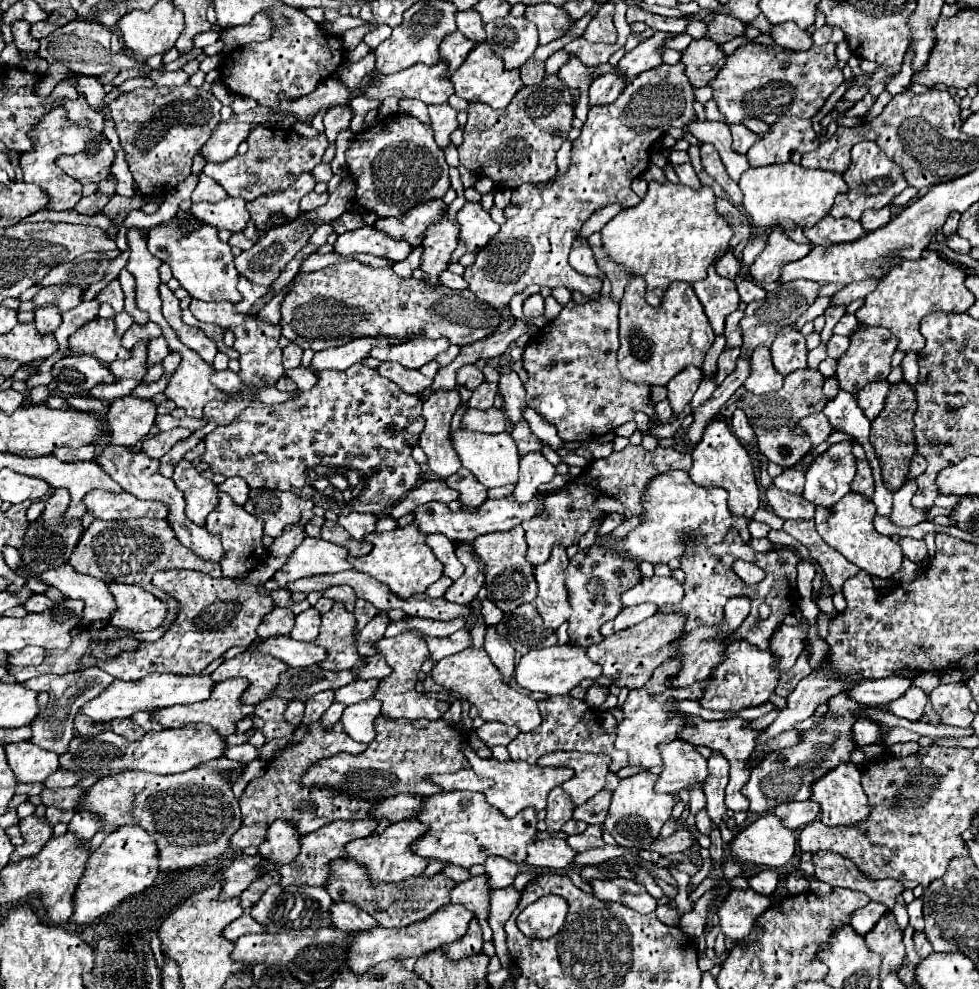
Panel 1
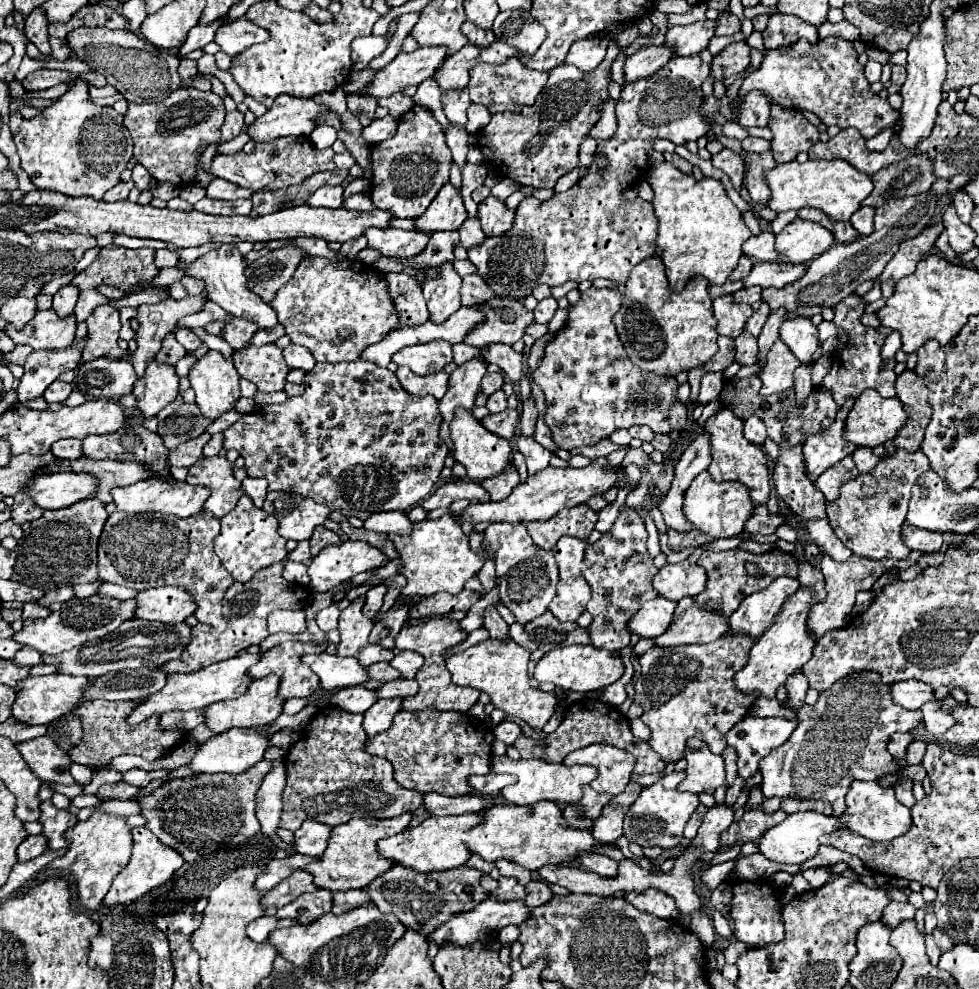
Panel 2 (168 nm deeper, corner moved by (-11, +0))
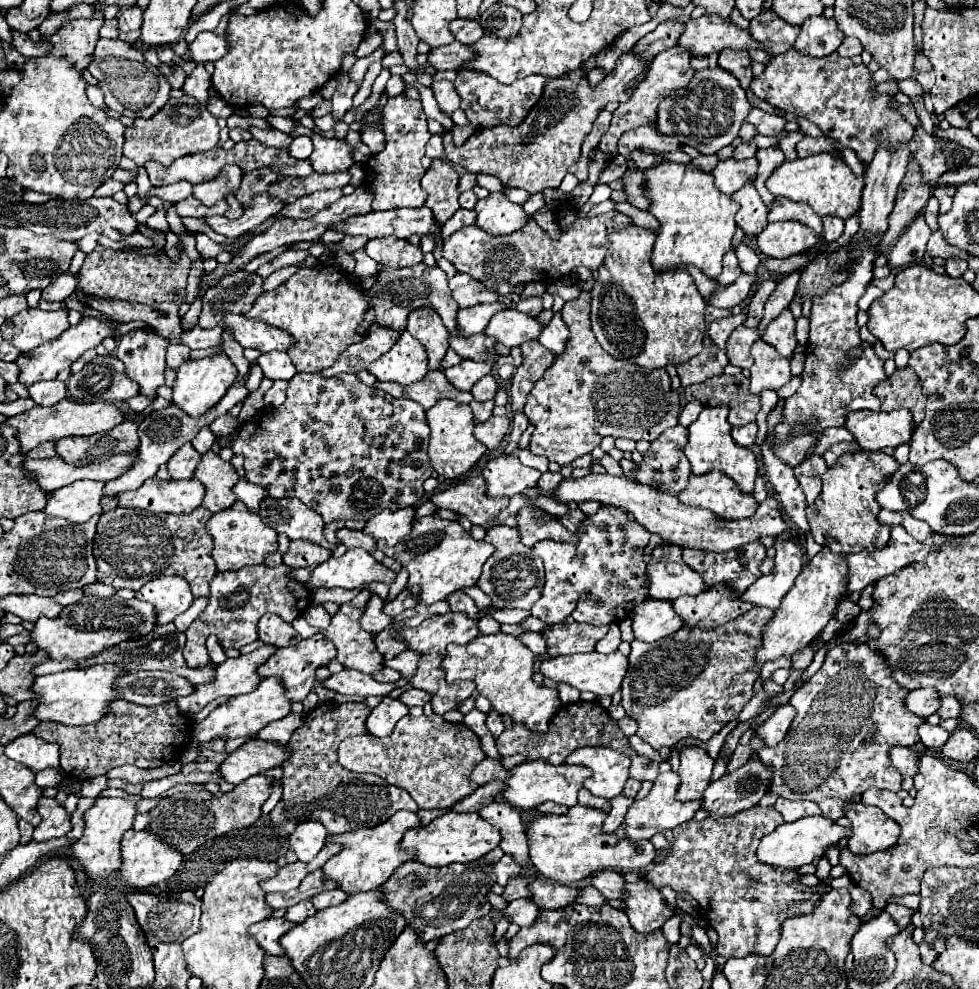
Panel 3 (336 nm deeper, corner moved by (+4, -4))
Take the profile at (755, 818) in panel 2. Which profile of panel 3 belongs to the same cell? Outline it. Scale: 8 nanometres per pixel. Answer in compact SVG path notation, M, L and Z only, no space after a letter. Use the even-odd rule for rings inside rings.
M753 807L741 813L735 813L731 817L719 817L719 819L705 819L705 821L687 821L677 825L677 829L673 829L673 845L671 845L671 853L659 863L655 865L651 871L647 871L645 879L661 889L661 887L671 887L677 893L689 893L693 891L693 897L697 903L701 905L701 913L707 919L709 927L713 927L719 935L715 951L721 957L745 957L751 953L757 955L769 955L773 953L779 935L781 935L781 925L783 921L787 921L789 917L799 917L805 913L813 913L813 909L817 907L817 901L821 899L817 891L813 891L811 887L799 883L799 871L795 869L773 869L771 865L763 865L761 861L757 861L755 851L757 845L761 841L761 837L769 835L773 829L777 829L783 823L783 817L777 813L775 807Z

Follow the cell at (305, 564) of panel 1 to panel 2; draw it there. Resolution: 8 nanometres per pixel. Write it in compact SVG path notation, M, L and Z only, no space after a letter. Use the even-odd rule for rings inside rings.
M344 541L338 545L326 545L312 563L308 565L308 577L316 591L328 591L342 581L368 571L382 567L386 557L380 549L364 541Z

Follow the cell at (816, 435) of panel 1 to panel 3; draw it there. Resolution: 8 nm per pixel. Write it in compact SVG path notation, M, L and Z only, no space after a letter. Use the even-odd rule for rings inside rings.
M905 407L891 413L855 411L847 415L845 427L853 433L863 451L895 449L909 443L913 433L913 417Z

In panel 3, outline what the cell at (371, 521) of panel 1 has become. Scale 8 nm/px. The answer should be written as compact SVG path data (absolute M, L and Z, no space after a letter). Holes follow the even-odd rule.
M405 507L397 511L385 509L367 521L363 531L373 535L375 539L385 539L393 547L411 533L413 523L415 523L415 507Z

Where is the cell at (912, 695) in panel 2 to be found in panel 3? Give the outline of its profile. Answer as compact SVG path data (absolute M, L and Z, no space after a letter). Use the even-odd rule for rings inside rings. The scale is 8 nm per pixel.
M925 687L925 689L915 689L909 691L905 707L921 717L929 717L933 713L937 713L937 709L941 707L941 697L933 687Z

